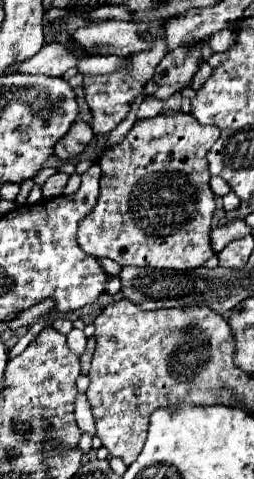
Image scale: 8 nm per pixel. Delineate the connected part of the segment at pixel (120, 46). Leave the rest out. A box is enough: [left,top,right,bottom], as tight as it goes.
[71,21,151,55]

